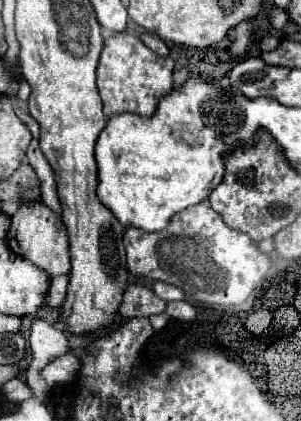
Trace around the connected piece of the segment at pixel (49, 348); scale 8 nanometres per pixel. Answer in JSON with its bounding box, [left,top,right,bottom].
[26,321,68,399]

